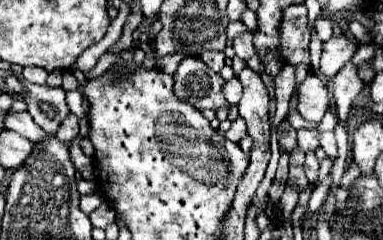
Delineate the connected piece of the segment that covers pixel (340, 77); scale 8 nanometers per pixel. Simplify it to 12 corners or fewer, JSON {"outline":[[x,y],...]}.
{"outline":[[353,62],[331,80],[339,122],[349,128],[353,100],[363,90]]}

